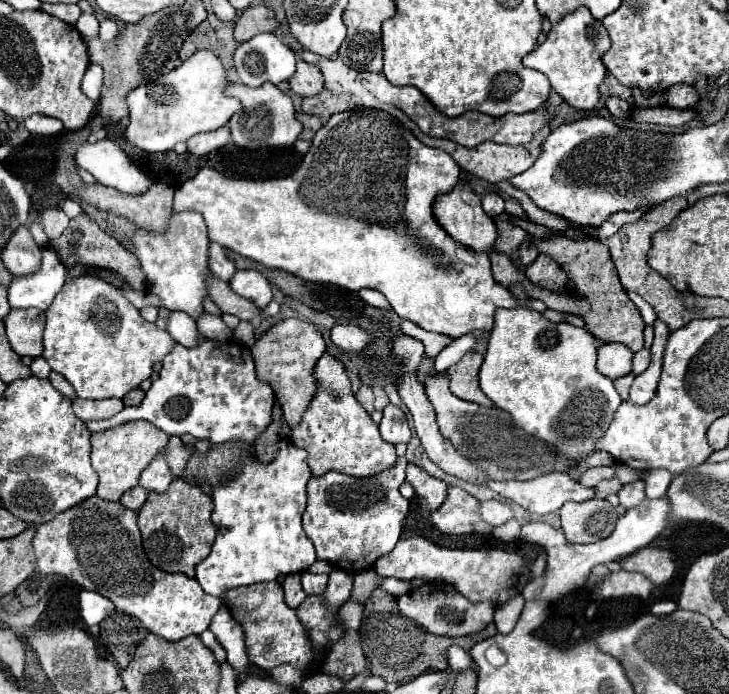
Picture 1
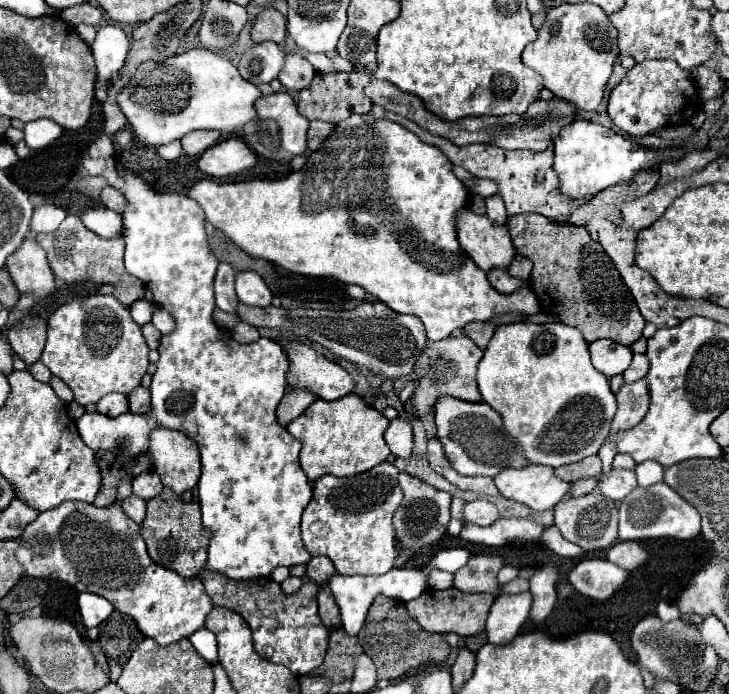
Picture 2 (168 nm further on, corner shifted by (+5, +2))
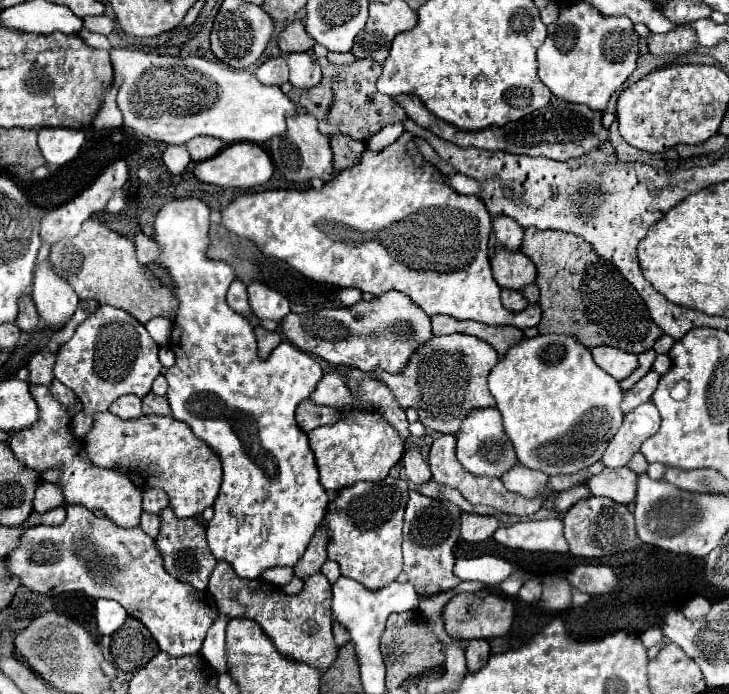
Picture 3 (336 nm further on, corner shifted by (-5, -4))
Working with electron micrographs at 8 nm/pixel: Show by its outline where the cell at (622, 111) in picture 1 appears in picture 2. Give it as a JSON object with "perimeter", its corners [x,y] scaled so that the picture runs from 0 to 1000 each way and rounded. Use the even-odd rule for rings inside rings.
{"perimeter":[[[888,85],[882,91],[871,91],[866,102],[860,102],[860,108],[841,125],[833,163],[846,186],[866,197],[882,197],[898,192],[907,183],[942,177],[956,160],[962,160],[962,154],[964,146],[959,143],[948,102],[934,99],[926,88],[918,85]]]}

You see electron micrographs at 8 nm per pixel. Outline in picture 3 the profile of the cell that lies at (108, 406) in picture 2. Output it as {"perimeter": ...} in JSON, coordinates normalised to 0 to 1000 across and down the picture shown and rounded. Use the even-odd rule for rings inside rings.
{"perimeter":[[[171,569],[171,572],[163,572],[152,586],[150,592],[155,598],[160,598],[163,604],[188,604],[193,601],[193,575],[188,569]]]}

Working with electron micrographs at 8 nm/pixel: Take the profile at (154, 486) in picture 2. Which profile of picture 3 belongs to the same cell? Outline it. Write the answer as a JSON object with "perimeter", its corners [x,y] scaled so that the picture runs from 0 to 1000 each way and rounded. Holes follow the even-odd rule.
{"perimeter":[[[196,705],[196,736],[221,739],[226,731],[232,731],[232,719],[229,719],[226,707]]]}

